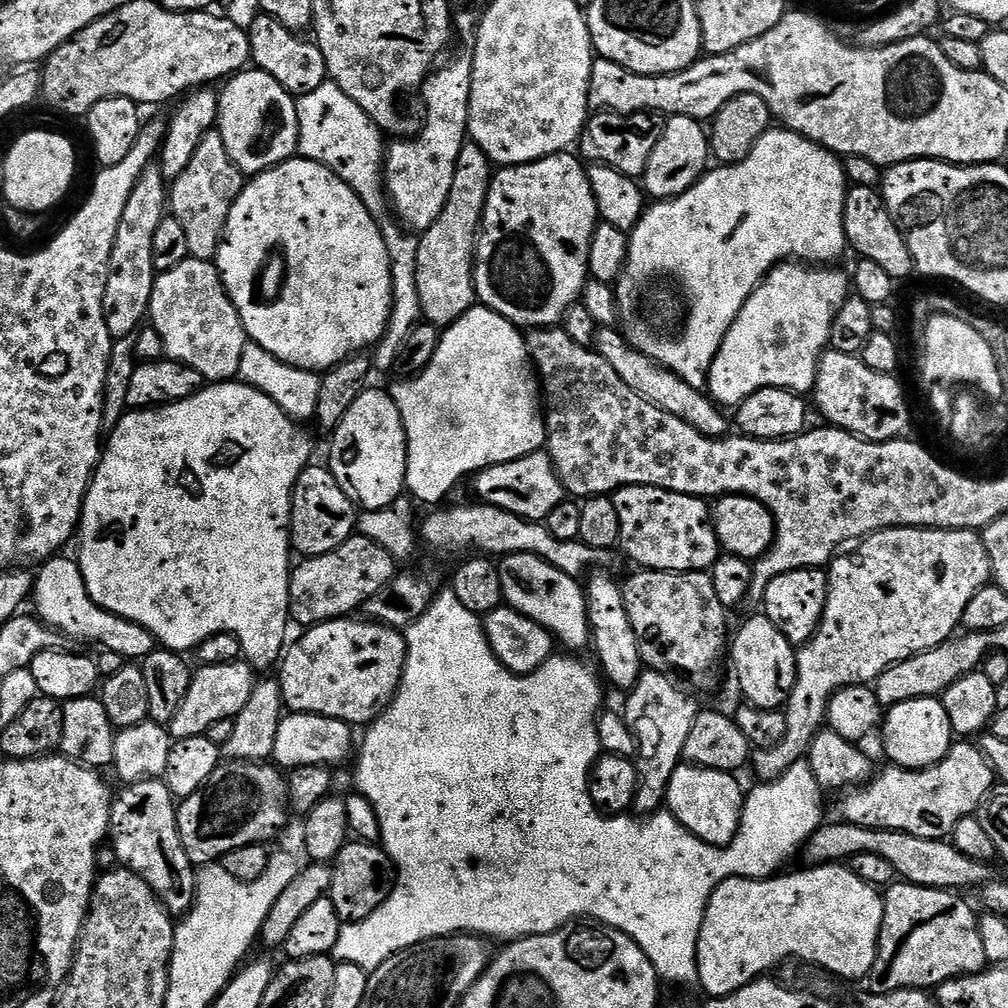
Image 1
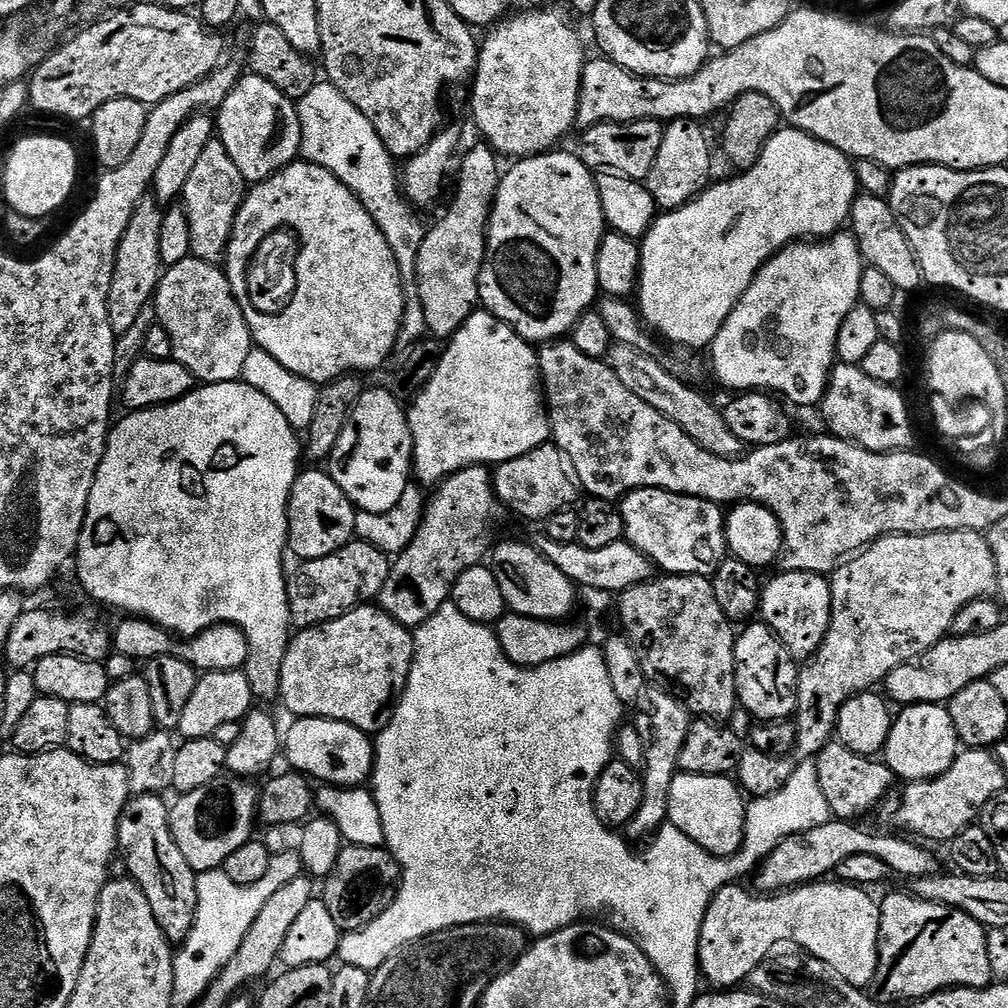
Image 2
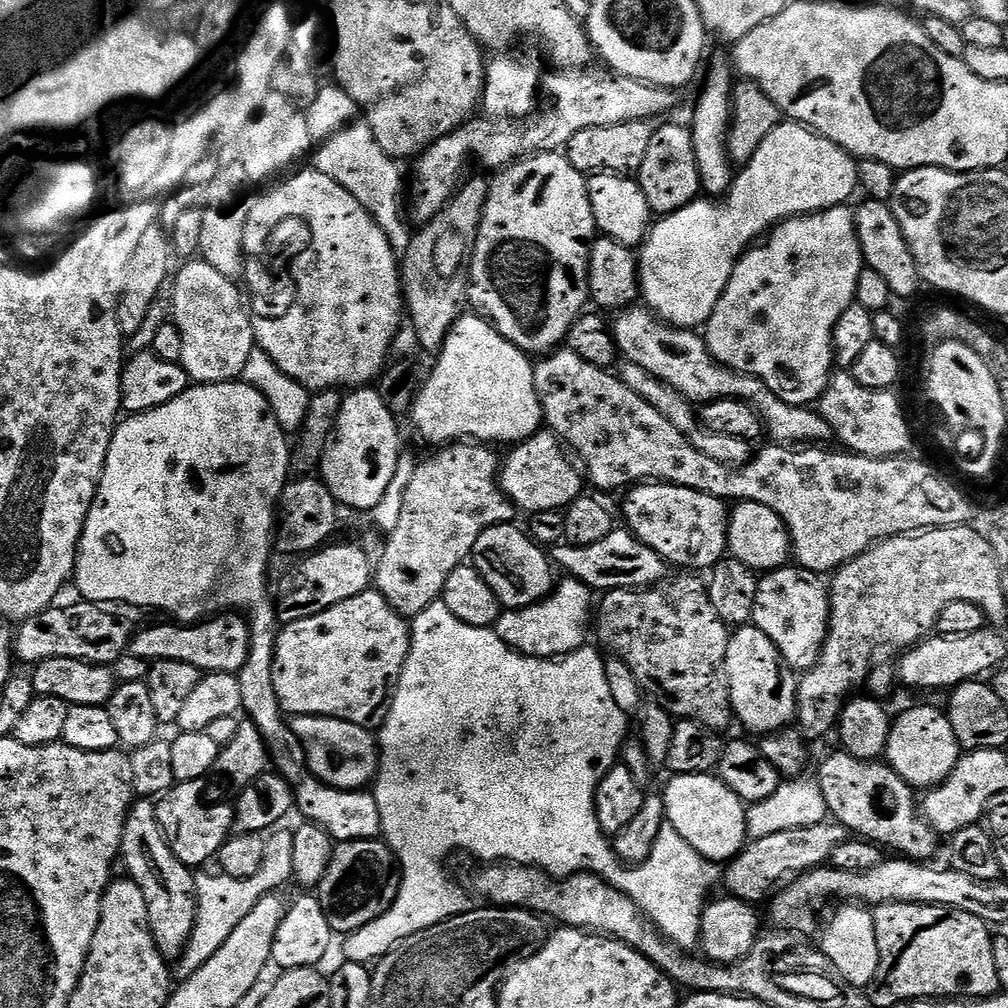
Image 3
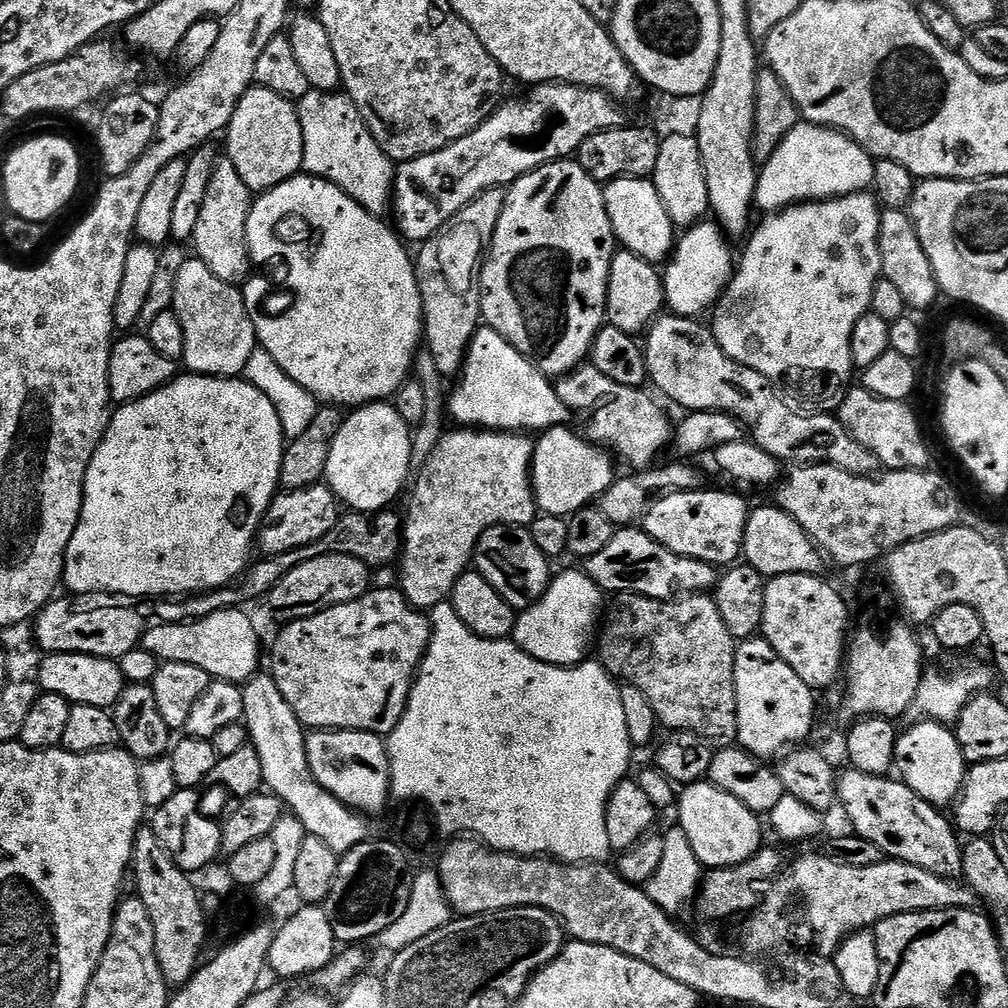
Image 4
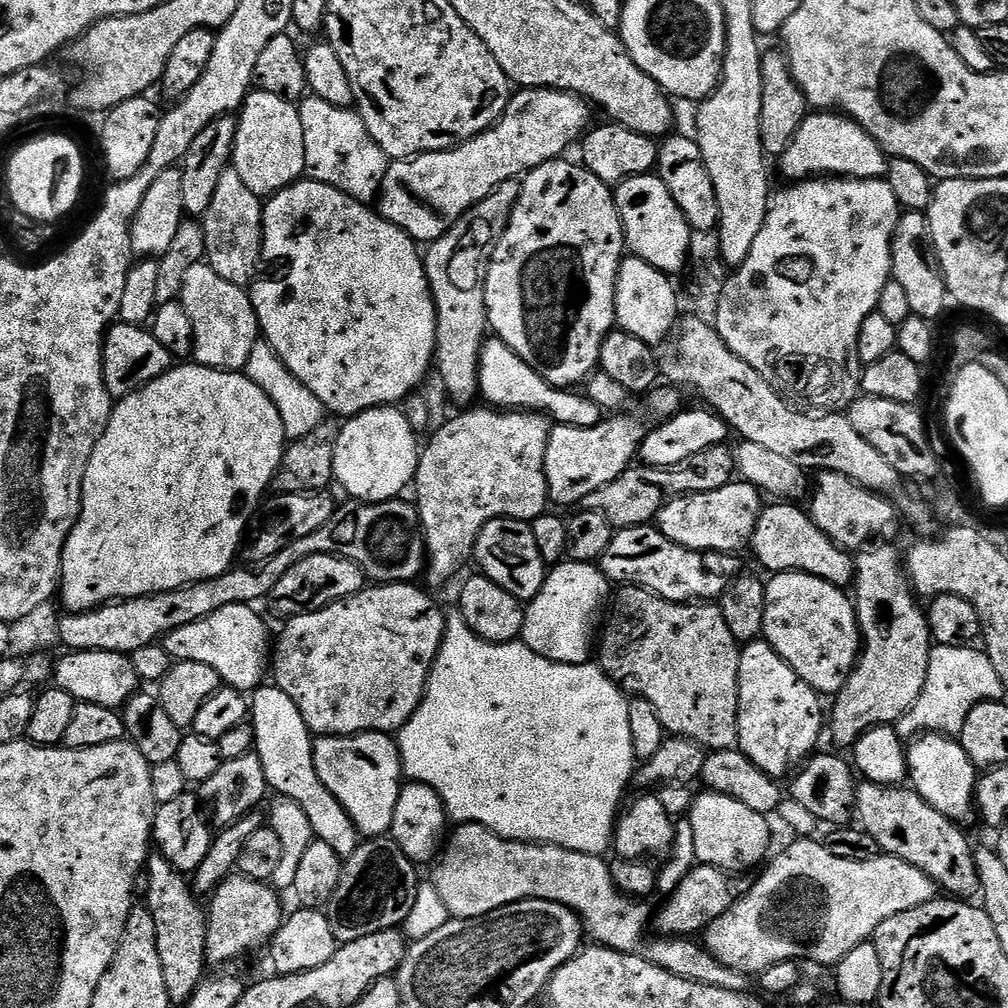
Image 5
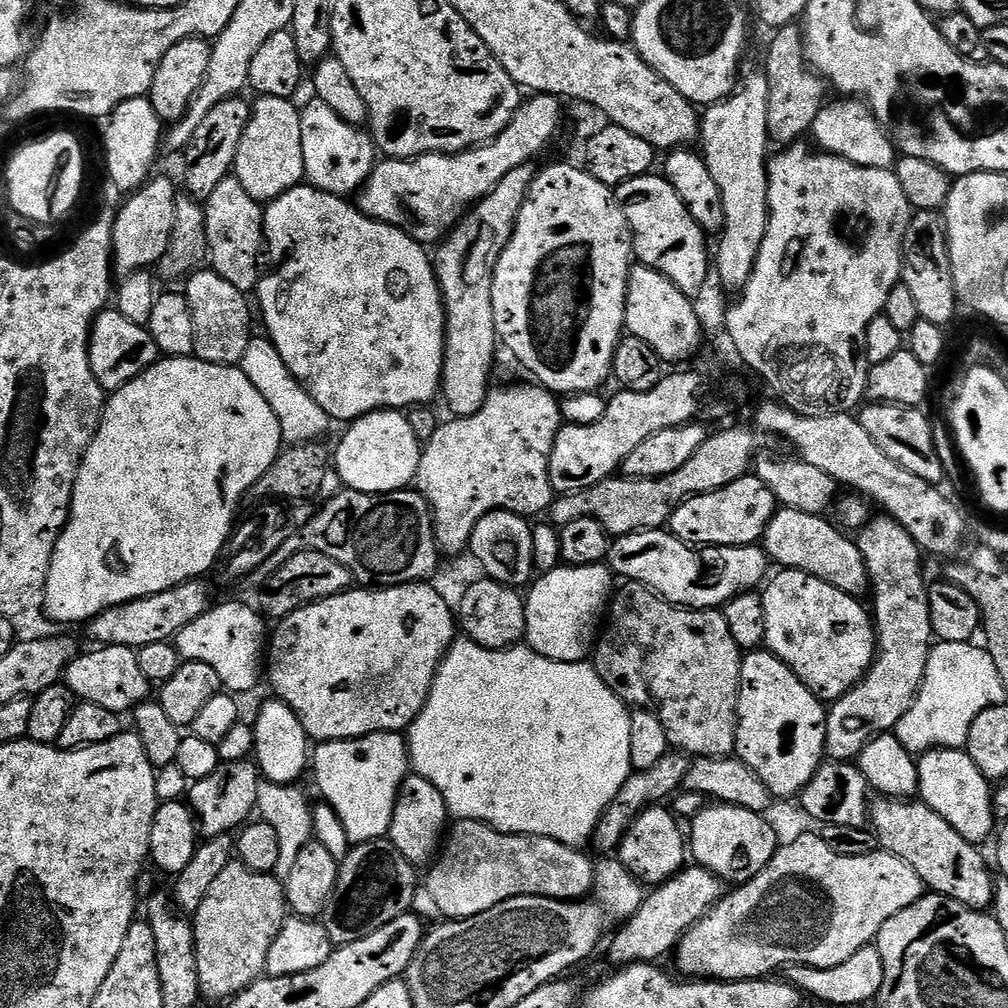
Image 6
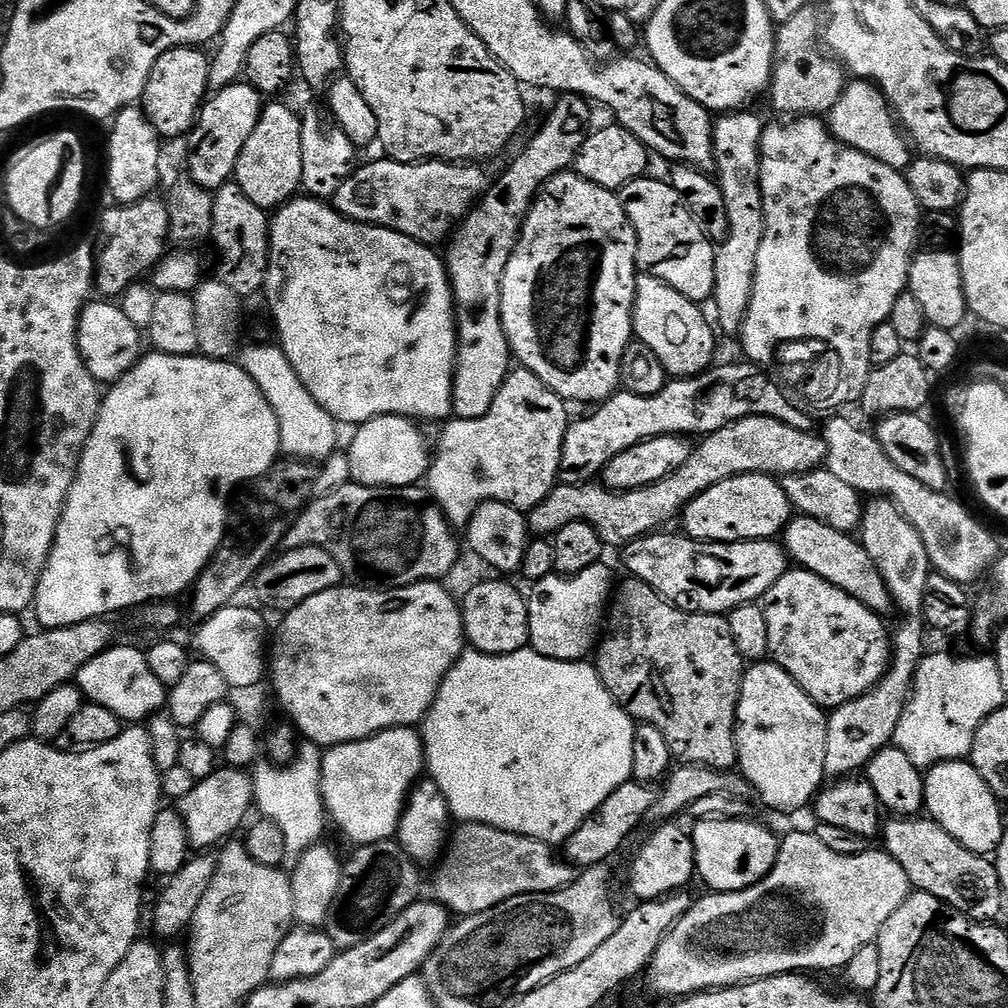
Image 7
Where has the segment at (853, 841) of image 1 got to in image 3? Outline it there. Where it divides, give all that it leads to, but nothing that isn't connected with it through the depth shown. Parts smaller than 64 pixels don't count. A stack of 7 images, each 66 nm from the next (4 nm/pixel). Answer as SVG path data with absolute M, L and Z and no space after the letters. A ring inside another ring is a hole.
M835 822L798 826L794 830L766 834L766 838L752 840L740 851L739 856L731 860L722 874L723 887L728 887L727 895L731 899L759 905L759 900L767 901L783 888L789 888L799 876L825 867L831 861L834 850L838 850L838 846L849 838L848 829Z

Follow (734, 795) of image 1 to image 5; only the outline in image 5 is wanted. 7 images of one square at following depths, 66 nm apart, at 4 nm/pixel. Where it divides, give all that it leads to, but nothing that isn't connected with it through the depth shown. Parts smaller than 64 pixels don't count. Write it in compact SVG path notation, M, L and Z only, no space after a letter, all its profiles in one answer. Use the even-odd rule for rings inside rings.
M707 790L701 793L701 796L699 793L693 799L690 813L690 838L694 842L697 861L721 868L729 874L748 874L744 872L750 871L751 868L759 869L765 863L769 855L768 847L772 844L769 817L750 810L750 806L742 806L742 802L729 796L720 796Z

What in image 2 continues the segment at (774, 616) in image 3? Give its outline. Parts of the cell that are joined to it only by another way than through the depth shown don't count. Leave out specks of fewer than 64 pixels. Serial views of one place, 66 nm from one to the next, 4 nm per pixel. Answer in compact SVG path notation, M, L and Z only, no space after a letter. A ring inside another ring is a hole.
M781 571L772 581L763 585L760 593L759 619L771 628L783 644L788 647L788 653L793 658L811 658L826 638L826 630L832 617L832 585L827 575L819 572L786 572Z

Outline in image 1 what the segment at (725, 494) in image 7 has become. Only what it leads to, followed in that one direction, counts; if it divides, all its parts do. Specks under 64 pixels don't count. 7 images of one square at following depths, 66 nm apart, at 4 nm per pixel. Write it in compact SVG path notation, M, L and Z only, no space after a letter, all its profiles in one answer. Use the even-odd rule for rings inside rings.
M626 486L611 493L622 526L619 547L644 570L708 572L722 549L712 524L713 509L707 499L687 496L654 486Z

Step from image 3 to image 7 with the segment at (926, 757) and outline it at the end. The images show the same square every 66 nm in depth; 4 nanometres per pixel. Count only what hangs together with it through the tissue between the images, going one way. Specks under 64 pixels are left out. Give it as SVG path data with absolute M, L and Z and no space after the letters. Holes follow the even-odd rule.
M951 760L927 769L924 778L924 808L927 815L942 826L950 838L966 846L966 850L980 856L995 853L1006 834L1000 807L1001 801L992 793L990 786L982 782L982 774L978 774L968 760Z

